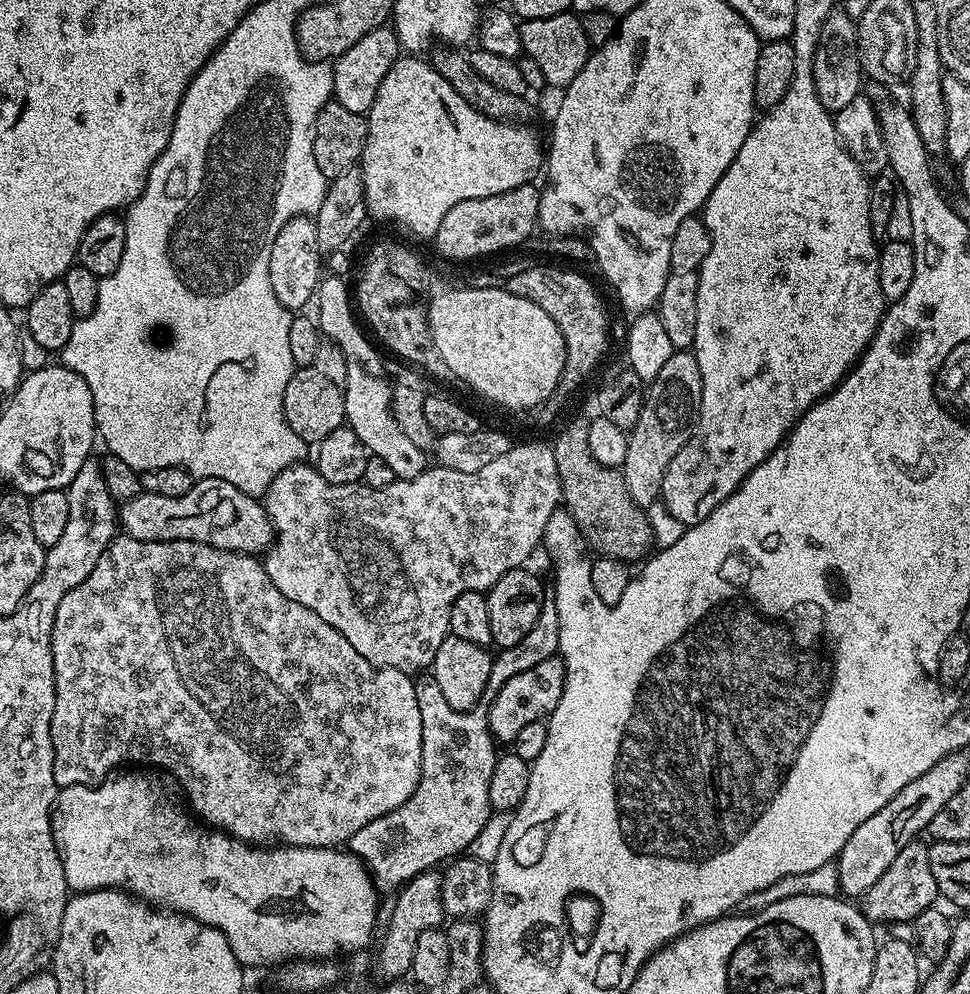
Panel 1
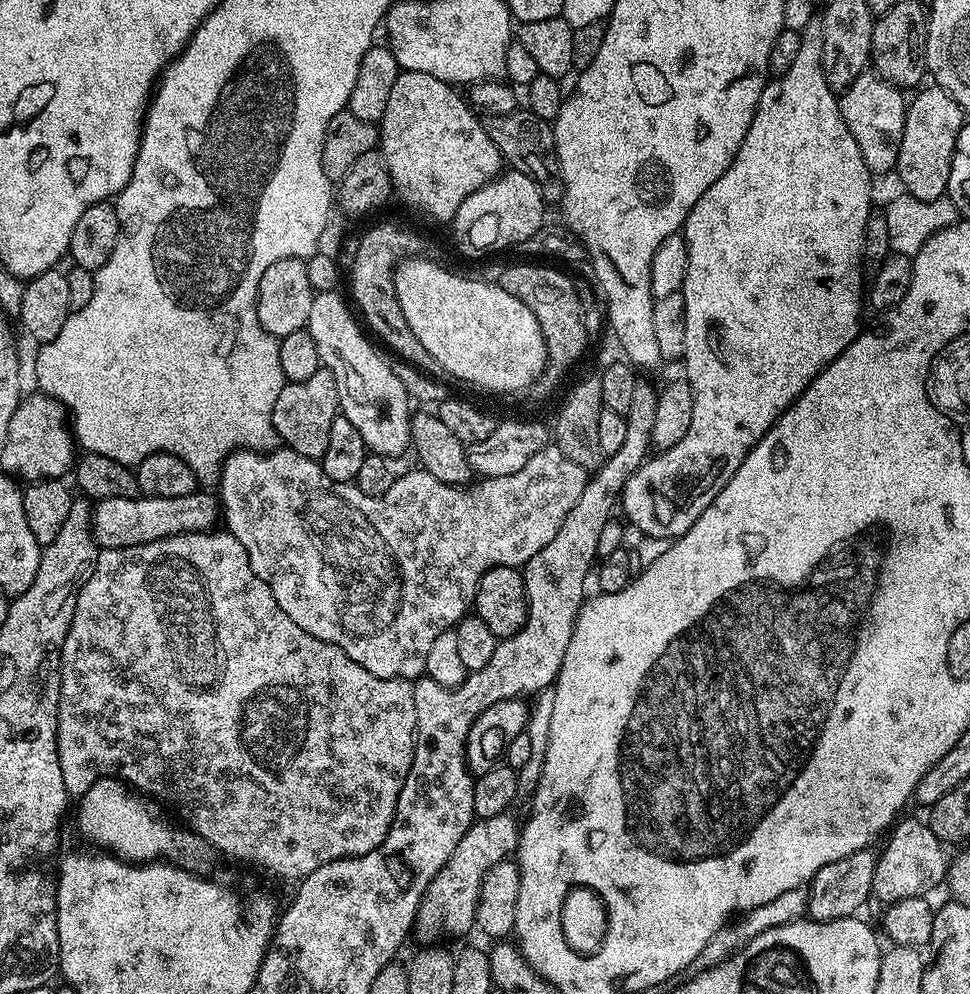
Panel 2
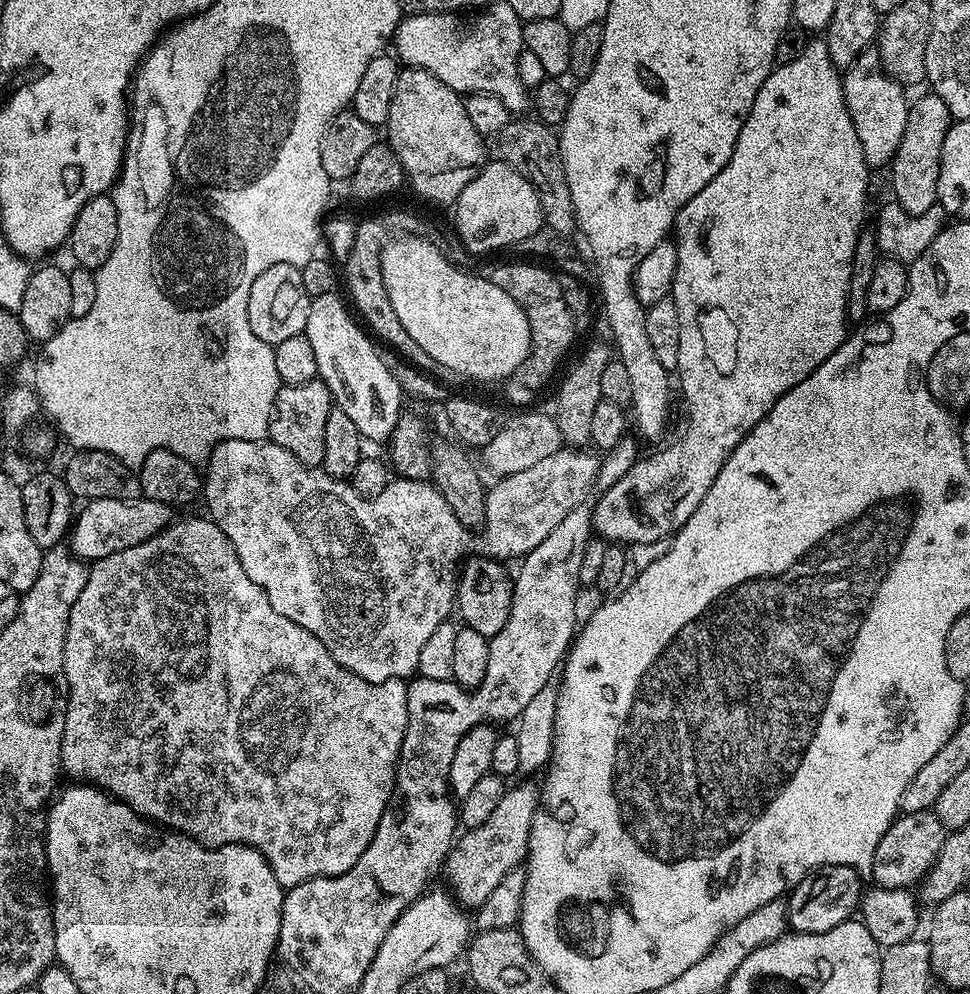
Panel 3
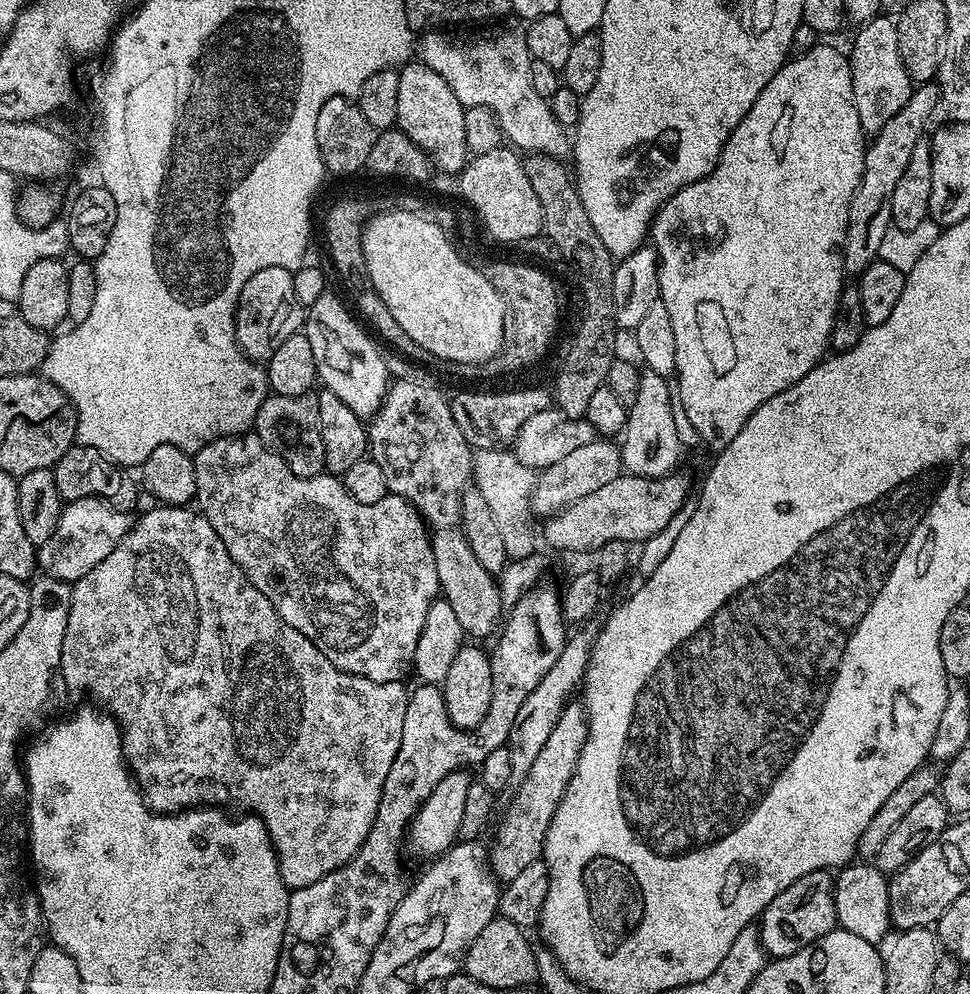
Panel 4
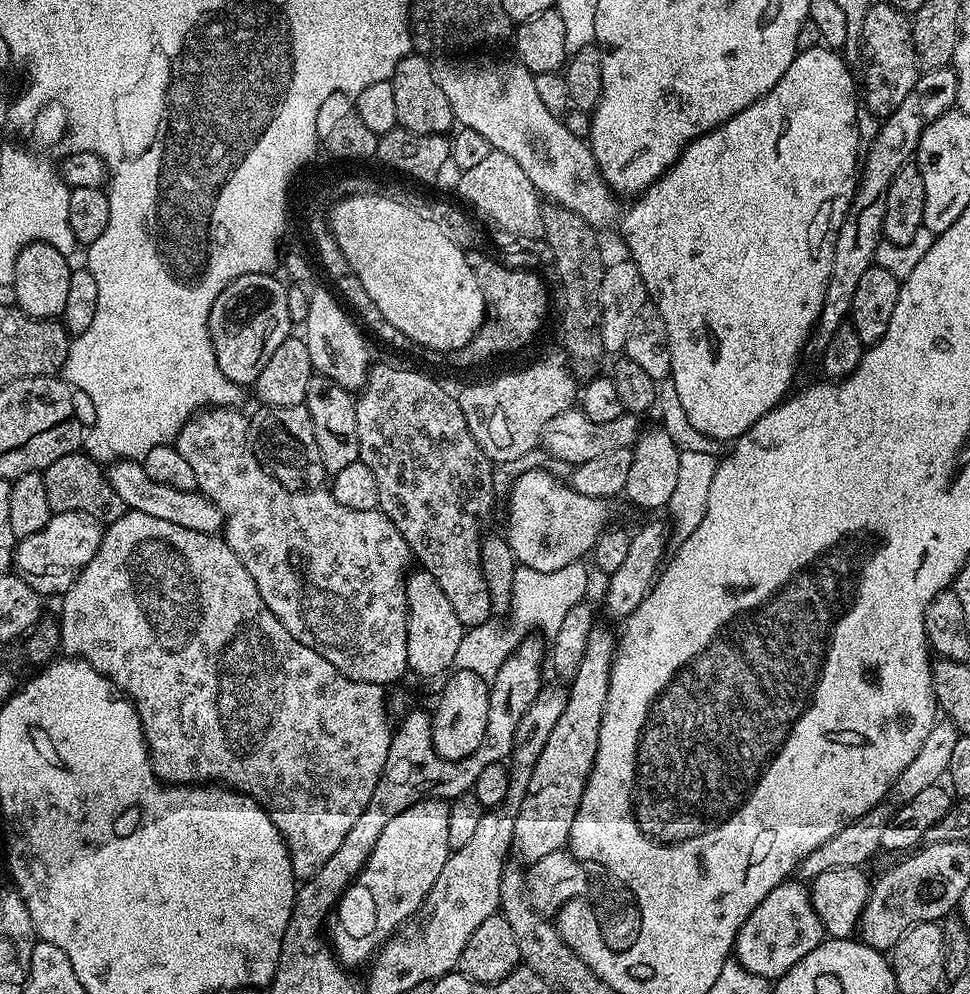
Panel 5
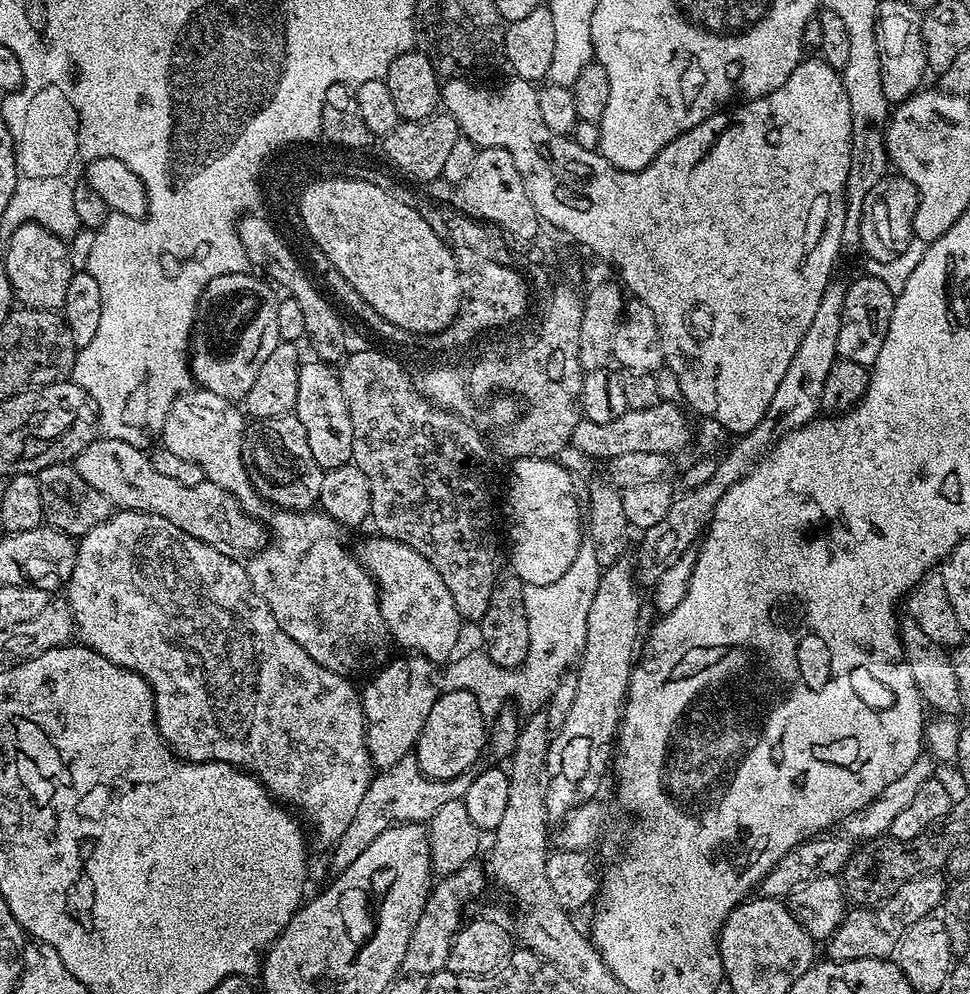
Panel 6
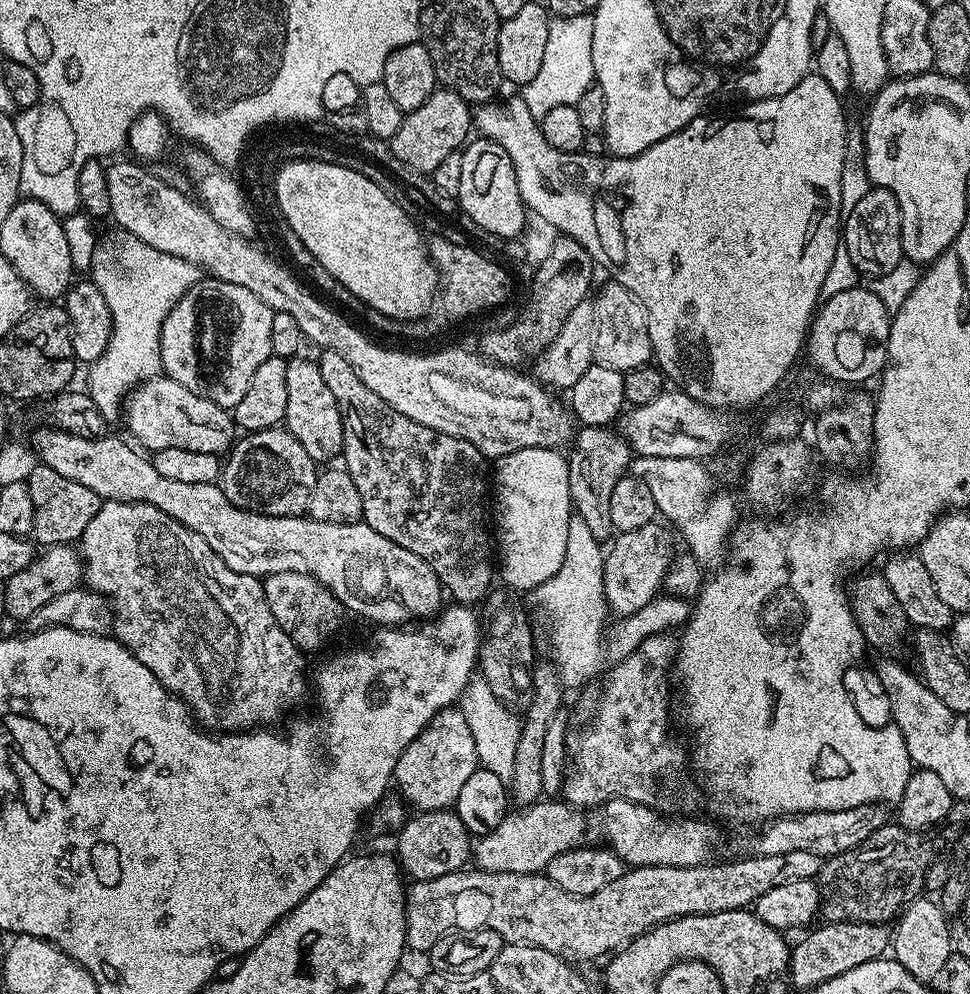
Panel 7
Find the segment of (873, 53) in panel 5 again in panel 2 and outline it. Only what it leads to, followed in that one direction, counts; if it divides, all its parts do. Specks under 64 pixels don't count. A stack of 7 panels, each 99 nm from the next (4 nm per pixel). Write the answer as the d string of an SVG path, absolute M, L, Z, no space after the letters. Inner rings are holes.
M865 70L858 78L854 78L845 92L839 93L838 99L842 122L846 122L846 130L854 134L854 142L858 142L858 150L862 150L862 158L869 172L876 178L880 178L883 172L891 173L898 162L898 150L902 146L905 93L895 84L889 84L881 76Z

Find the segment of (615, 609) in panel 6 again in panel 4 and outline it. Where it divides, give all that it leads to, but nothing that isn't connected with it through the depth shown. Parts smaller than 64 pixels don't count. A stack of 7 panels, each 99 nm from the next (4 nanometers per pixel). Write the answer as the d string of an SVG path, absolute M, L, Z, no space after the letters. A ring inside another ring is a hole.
M583 703L565 704L558 722L554 722L554 734L546 738L546 746L542 746L534 766L530 766L530 774L522 778L522 786L514 789L513 796L516 797L509 802L500 825L499 820L495 825L496 841L488 848L488 864L497 881L513 880L525 866L530 866L530 862L543 857L546 830L550 830L554 810L558 810L566 794L566 786L570 786L570 778L574 778L587 733L588 714Z

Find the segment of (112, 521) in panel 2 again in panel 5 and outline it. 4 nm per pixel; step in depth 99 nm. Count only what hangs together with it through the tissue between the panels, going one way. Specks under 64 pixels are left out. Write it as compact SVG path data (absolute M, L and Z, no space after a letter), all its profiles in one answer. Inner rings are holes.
M57 512L38 530L38 534L19 537L16 551L12 554L12 568L15 575L26 582L41 597L59 597L68 592L78 578L78 574L94 554L104 537L104 528L100 521L92 516L83 516L80 512Z

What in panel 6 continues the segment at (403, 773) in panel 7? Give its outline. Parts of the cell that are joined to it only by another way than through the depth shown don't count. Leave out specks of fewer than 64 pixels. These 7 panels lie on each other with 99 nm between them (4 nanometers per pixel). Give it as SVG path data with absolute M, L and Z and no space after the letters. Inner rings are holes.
M450 688L444 691L441 691L439 695L436 697L436 701L434 702L434 706L430 706L430 714L426 718L426 722L422 726L422 730L418 734L418 738L416 739L416 746L414 749L414 759L416 764L422 770L422 774L424 776L429 776L431 780L449 780L450 778L454 778L458 774L462 774L463 772L469 771L473 766L472 763L475 762L476 759L480 756L480 751L483 753L486 748L486 717L480 713L480 707L478 706L478 702L473 698L470 693L466 690L458 690L457 688Z

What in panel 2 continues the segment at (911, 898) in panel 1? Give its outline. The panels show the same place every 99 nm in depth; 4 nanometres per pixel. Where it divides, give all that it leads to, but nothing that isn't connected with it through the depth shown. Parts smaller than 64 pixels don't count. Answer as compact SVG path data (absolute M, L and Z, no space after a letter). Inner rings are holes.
M923 819L902 821L893 830L884 853L881 851L877 857L872 879L872 896L880 899L881 905L887 906L915 896L924 896L935 884L943 885L948 870L944 851L945 845Z

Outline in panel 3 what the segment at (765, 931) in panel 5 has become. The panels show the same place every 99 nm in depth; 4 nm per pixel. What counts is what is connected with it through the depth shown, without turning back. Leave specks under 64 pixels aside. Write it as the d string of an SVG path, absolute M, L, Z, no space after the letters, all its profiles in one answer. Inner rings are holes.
M827 864L809 872L805 880L796 885L787 897L787 927L794 932L818 934L834 930L834 926L853 919L862 895L860 876L861 873L857 869L845 864Z

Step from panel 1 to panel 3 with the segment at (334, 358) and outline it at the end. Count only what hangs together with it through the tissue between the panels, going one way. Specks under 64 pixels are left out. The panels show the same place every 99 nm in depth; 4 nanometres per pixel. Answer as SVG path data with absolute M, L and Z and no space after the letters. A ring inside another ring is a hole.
M319 378L302 386L283 385L270 414L267 439L282 450L290 450L308 468L320 468L326 454L326 418L330 418L333 406L332 392Z

